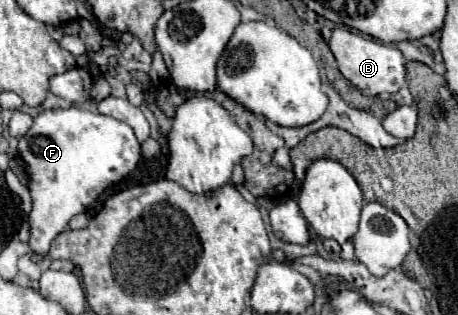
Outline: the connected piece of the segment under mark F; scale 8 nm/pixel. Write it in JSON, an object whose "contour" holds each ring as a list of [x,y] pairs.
{"contour":[[[80,107],[46,109],[34,117],[28,133],[18,141],[18,155],[30,177],[30,239],[34,253],[48,253],[50,243],[68,227],[68,221],[84,213],[110,185],[132,173],[140,161],[140,143],[134,131],[112,117]]]}

